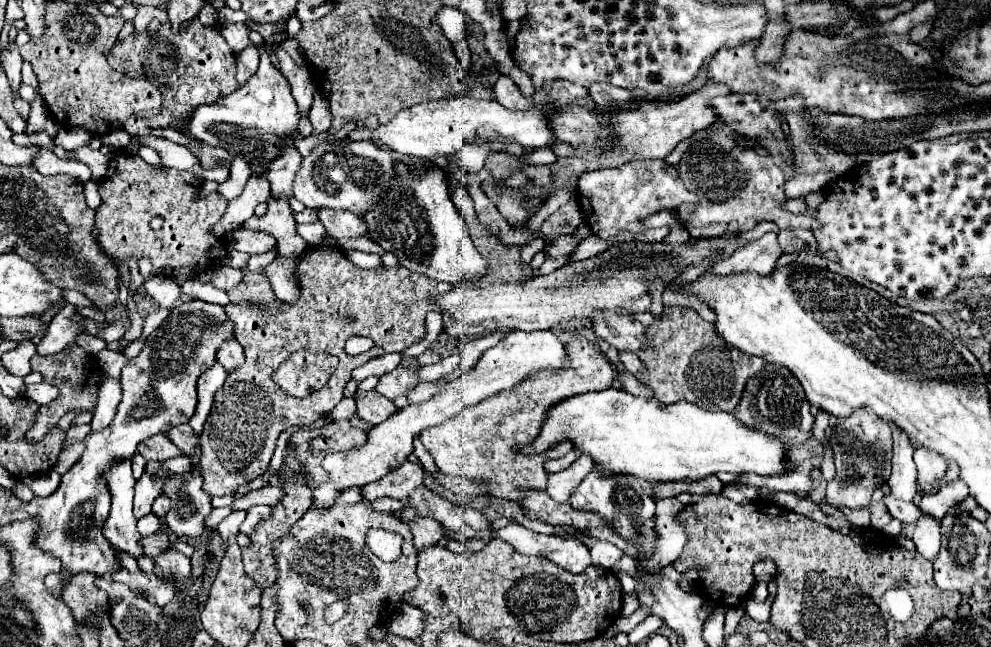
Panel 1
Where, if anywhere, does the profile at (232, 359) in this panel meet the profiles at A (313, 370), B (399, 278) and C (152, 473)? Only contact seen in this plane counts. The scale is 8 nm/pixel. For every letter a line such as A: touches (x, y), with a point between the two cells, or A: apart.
A: apart
B: touches (243, 352)
C: apart

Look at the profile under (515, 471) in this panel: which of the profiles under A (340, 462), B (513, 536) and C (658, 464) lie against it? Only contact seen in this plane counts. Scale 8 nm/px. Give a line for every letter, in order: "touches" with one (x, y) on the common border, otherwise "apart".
A: touches (505, 389)
B: apart
C: touches (545, 420)

